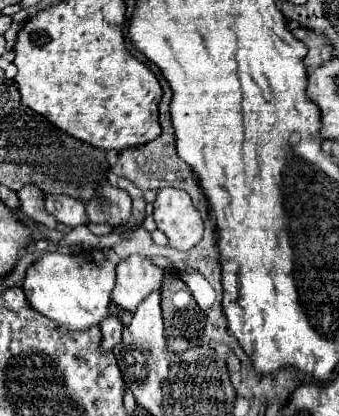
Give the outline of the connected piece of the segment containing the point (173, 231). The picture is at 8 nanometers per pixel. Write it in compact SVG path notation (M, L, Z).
M161 188L157 192L157 200L155 200L153 206L155 206L155 212L153 212L155 224L167 236L171 248L187 252L203 238L203 220L201 220L199 212L195 210L195 206L193 206L193 202L191 202L191 198L189 198L189 194L185 190Z

